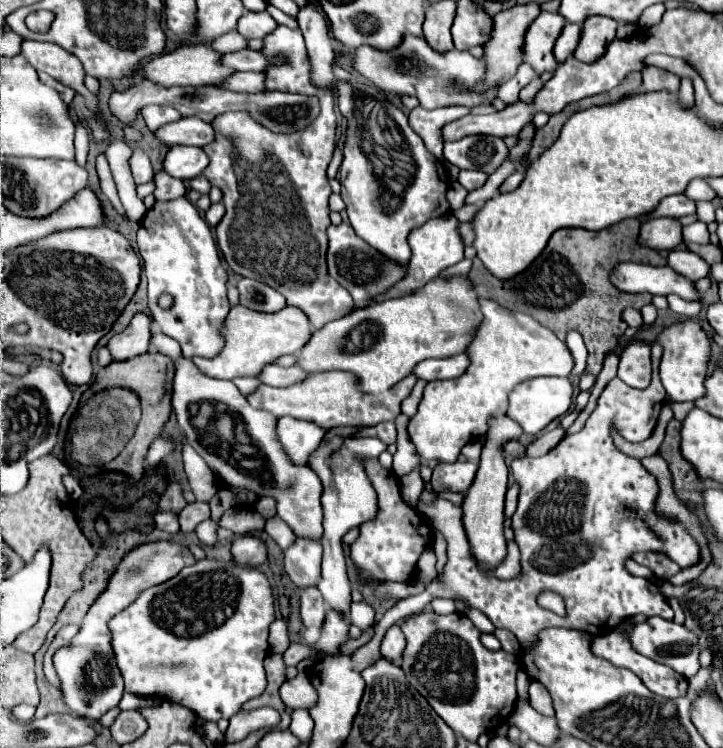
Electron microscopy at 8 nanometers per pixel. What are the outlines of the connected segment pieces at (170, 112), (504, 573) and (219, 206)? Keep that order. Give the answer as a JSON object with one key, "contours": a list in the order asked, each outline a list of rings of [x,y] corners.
{"contours":[[[[145,106],[141,110],[141,114],[143,114],[149,130],[157,130],[157,128],[181,118],[181,114],[177,114],[177,110],[171,106]]],[[[509,542],[507,544],[509,552],[507,552],[507,558],[493,570],[493,576],[497,578],[515,578],[519,572],[521,572],[521,564],[519,564],[519,546],[515,542]]],[[[217,202],[217,204],[211,204],[211,208],[207,210],[205,218],[207,218],[207,222],[209,222],[211,226],[217,226],[219,220],[223,218],[223,214],[225,214],[225,206],[223,206],[223,202]]]]}

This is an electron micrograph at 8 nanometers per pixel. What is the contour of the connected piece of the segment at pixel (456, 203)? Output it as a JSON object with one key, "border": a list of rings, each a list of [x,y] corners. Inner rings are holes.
{"border":[[[453,182],[453,184],[449,186],[449,192],[447,192],[447,200],[449,200],[449,204],[451,204],[451,210],[461,208],[461,206],[465,204],[467,194],[469,194],[469,192],[467,192],[459,182]]]}

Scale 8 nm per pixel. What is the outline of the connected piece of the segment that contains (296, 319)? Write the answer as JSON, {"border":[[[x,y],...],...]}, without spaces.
{"border":[[[233,306],[223,328],[227,340],[223,352],[211,360],[193,358],[193,362],[211,378],[233,380],[237,376],[257,376],[269,364],[273,364],[283,354],[297,354],[313,334],[309,318],[293,306],[285,306],[279,312],[253,312],[245,306]]]}

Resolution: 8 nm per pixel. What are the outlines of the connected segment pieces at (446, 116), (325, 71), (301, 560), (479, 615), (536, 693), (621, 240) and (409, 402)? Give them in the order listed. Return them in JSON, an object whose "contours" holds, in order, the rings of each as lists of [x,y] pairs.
{"contours":[[[[417,106],[409,114],[409,124],[411,128],[423,138],[425,146],[429,152],[443,160],[443,138],[441,138],[441,128],[457,118],[463,118],[471,112],[471,108],[465,106],[445,106],[445,108],[435,108],[435,110],[425,110]]],[[[309,2],[307,6],[303,6],[299,10],[297,22],[305,36],[307,52],[309,52],[311,64],[313,64],[313,70],[311,70],[313,84],[315,86],[331,86],[335,82],[335,76],[331,70],[335,50],[333,50],[333,42],[331,42],[331,34],[329,34],[325,16],[321,12],[317,12],[313,2]]],[[[297,538],[295,544],[285,550],[285,572],[299,590],[315,586],[321,580],[321,544],[309,538]]],[[[469,608],[467,612],[467,618],[473,622],[473,624],[476,626],[476,628],[481,633],[493,633],[495,630],[495,626],[492,624],[492,622],[483,614],[481,611],[479,611],[476,608]]],[[[531,682],[529,686],[529,702],[535,710],[543,712],[545,716],[553,716],[553,702],[551,702],[551,696],[549,692],[545,690],[545,686],[541,686],[541,682]]],[[[623,220],[599,232],[585,228],[559,228],[541,256],[523,274],[511,280],[499,280],[481,264],[479,258],[473,258],[469,278],[473,280],[479,298],[489,298],[507,310],[533,316],[545,328],[553,330],[559,340],[565,340],[567,330],[579,330],[589,350],[587,374],[597,376],[605,354],[617,348],[617,338],[627,328],[621,320],[623,310],[651,304],[649,294],[625,294],[617,290],[609,282],[613,266],[633,260],[659,260],[653,266],[663,264],[663,256],[657,250],[639,244],[639,226],[639,220]]],[[[417,380],[417,384],[415,384],[413,392],[411,392],[411,394],[409,394],[409,396],[403,400],[403,404],[401,404],[401,412],[403,412],[403,414],[413,416],[413,414],[417,412],[417,406],[419,406],[419,400],[421,400],[421,394],[423,394],[425,384],[427,384],[427,382]]]]}

